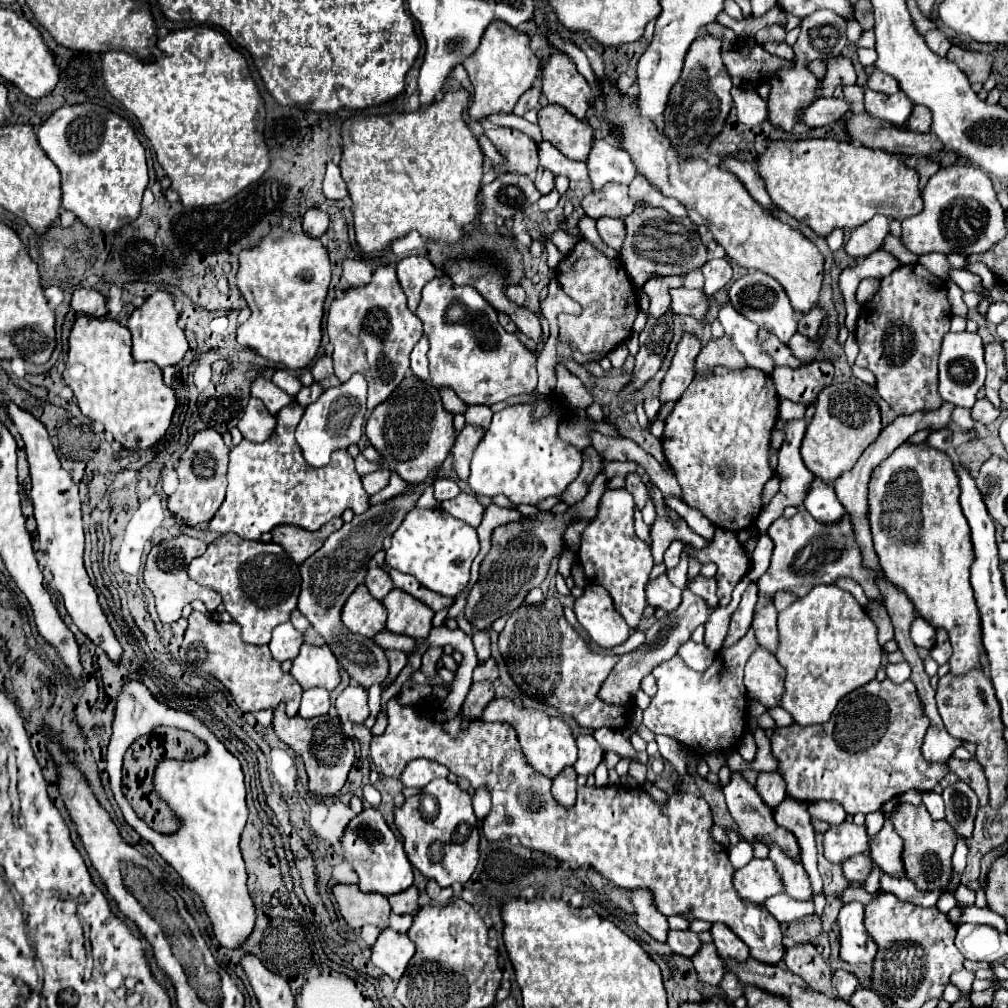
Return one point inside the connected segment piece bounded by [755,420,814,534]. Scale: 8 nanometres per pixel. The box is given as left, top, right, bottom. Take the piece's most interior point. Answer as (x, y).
(795, 479)

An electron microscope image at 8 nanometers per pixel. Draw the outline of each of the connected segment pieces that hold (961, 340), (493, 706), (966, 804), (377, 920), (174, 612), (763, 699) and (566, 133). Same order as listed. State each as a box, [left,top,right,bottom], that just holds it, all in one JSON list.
[[938,332,986,408],[482,698,576,778],[944,780,978,840],[332,884,390,930],[144,534,222,624],[744,648,784,710],[538,104,592,160]]

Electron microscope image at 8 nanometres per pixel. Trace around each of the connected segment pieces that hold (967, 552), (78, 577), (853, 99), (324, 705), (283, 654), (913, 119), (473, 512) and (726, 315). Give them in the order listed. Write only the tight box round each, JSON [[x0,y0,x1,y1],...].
[[868,444,984,676],[8,402,122,662],[844,84,864,106],[298,688,330,718],[270,622,304,662],[906,104,930,134],[440,492,484,528],[718,302,774,372]]

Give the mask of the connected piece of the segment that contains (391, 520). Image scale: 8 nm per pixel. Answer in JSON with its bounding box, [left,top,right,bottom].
[298,486,422,688]

